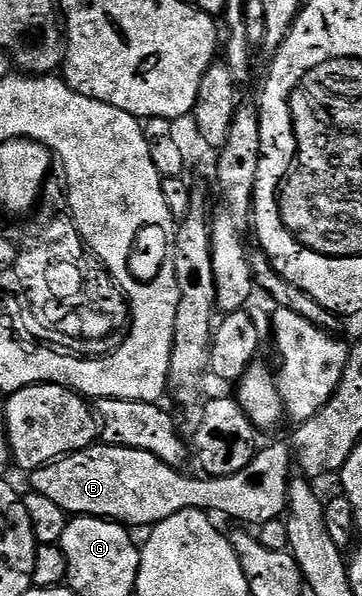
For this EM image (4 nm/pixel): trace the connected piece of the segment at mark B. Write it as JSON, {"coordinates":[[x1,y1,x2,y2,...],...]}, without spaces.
{"coordinates":[[95,445,71,455,65,455,55,463,49,463,29,472,28,479,30,479,29,486,32,490,41,493,43,497,48,497,48,501,53,501,55,505,60,505,60,509,64,509,67,516,95,515,98,519,112,519,116,523,129,525,131,528,153,528,154,524,181,511,207,513,219,511,220,514,235,519,238,522,235,524,249,525,254,528,262,527,273,519,281,520,288,510,292,472,290,472,290,451,286,447,263,446,254,456,254,460,244,469,240,469,240,473,232,473,224,477,201,477,202,479,189,479,188,476,182,474,186,473,179,468,164,465,164,461,160,461,147,451,131,447]]}

